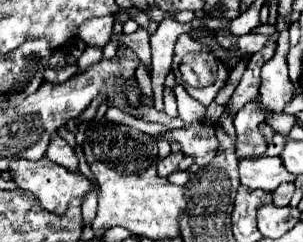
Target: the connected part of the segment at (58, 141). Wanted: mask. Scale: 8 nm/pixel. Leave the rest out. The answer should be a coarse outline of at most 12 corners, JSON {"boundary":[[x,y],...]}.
{"boundary":[[62,137],[50,141],[46,157],[78,173],[78,157]]}

